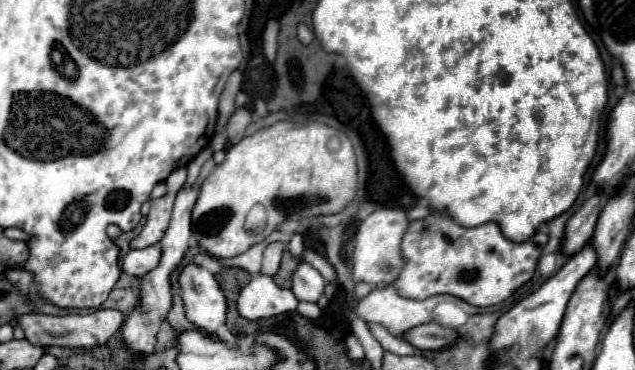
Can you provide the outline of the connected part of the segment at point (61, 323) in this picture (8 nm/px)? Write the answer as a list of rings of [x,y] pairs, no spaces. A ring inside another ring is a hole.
[[[95,310],[91,314],[25,314],[17,318],[19,326],[25,332],[25,338],[35,346],[63,346],[63,348],[91,348],[103,346],[123,324],[123,314],[117,310]]]

